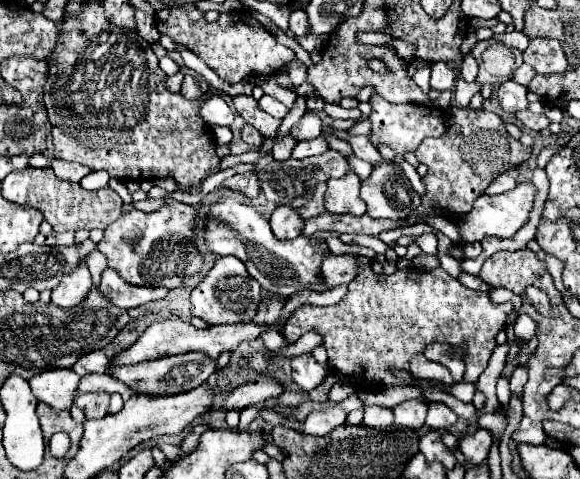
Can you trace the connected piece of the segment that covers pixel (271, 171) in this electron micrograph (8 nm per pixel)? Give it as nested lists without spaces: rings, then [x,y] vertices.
[[[327,150],[325,154],[319,154],[319,156],[311,156],[311,158],[303,158],[303,160],[295,160],[295,158],[289,158],[285,162],[271,162],[267,164],[265,168],[255,168],[253,174],[257,174],[259,178],[259,186],[261,186],[261,192],[265,194],[265,198],[277,206],[281,204],[287,204],[287,206],[293,206],[293,208],[299,208],[303,206],[305,202],[311,200],[311,192],[315,190],[317,182],[325,182],[327,178],[341,178],[347,168],[351,168],[361,180],[365,180],[369,174],[371,174],[371,164],[369,162],[363,162],[355,156],[349,158],[349,162],[335,150]]]

